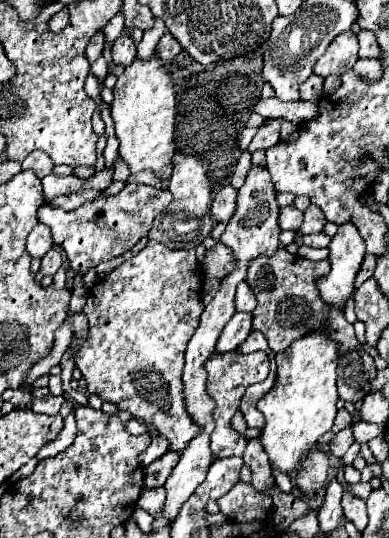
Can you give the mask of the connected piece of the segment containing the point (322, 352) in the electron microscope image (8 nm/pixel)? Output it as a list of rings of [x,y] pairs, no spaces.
[[[325,330],[311,332],[299,340],[293,340],[283,354],[275,356],[277,378],[275,386],[257,402],[267,424],[261,432],[263,448],[273,468],[291,474],[301,458],[311,450],[319,436],[331,430],[337,414],[337,360],[339,344],[329,338]]]

